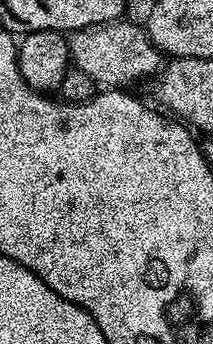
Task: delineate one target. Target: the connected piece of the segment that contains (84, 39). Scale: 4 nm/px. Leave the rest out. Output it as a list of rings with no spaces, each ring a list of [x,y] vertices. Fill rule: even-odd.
[[[127,21],[106,22],[74,31],[69,38],[74,69],[85,72],[85,76],[103,88],[131,88],[142,78],[154,79],[164,65],[164,55],[151,42],[142,25],[134,26]]]

